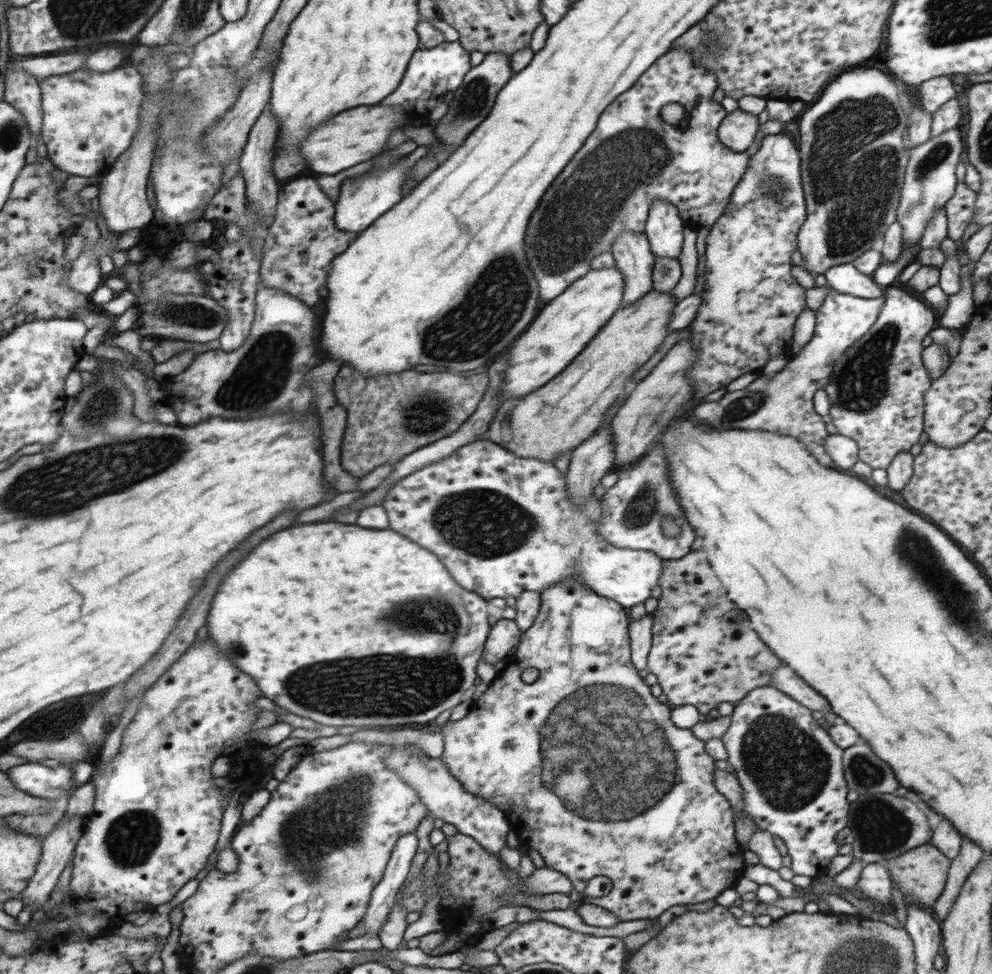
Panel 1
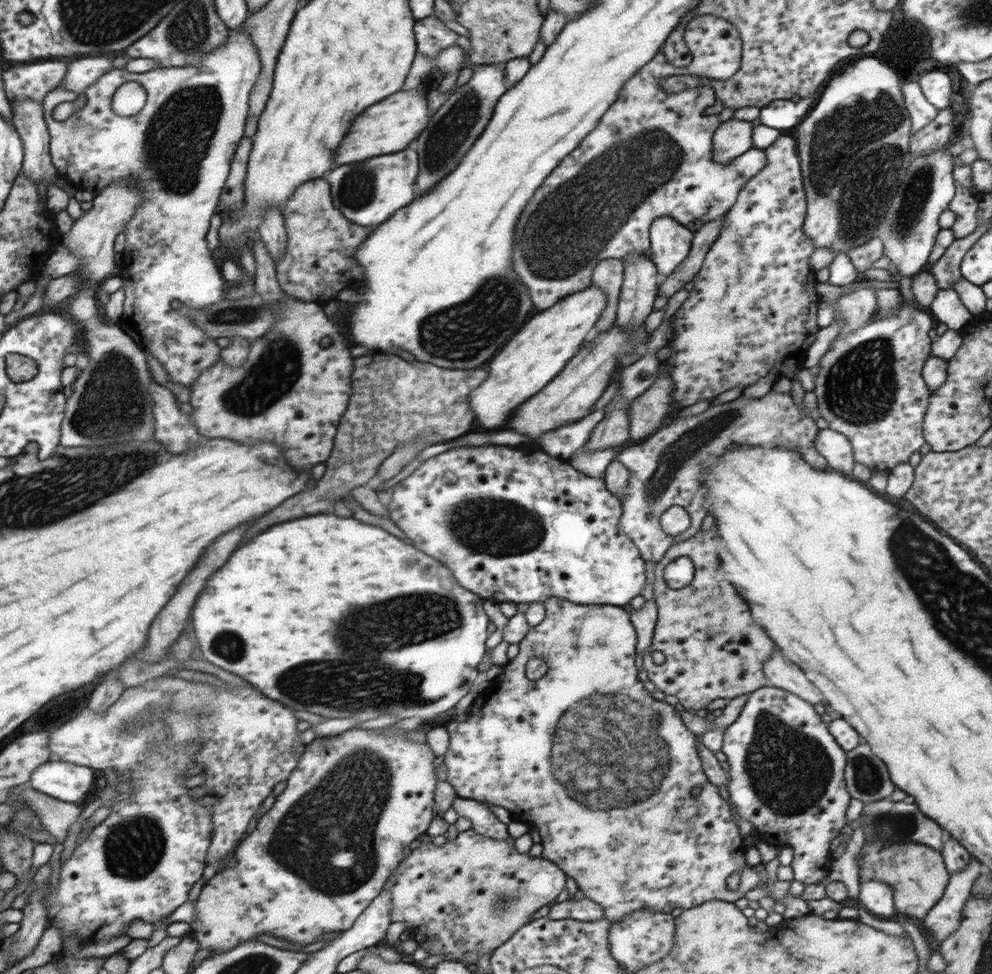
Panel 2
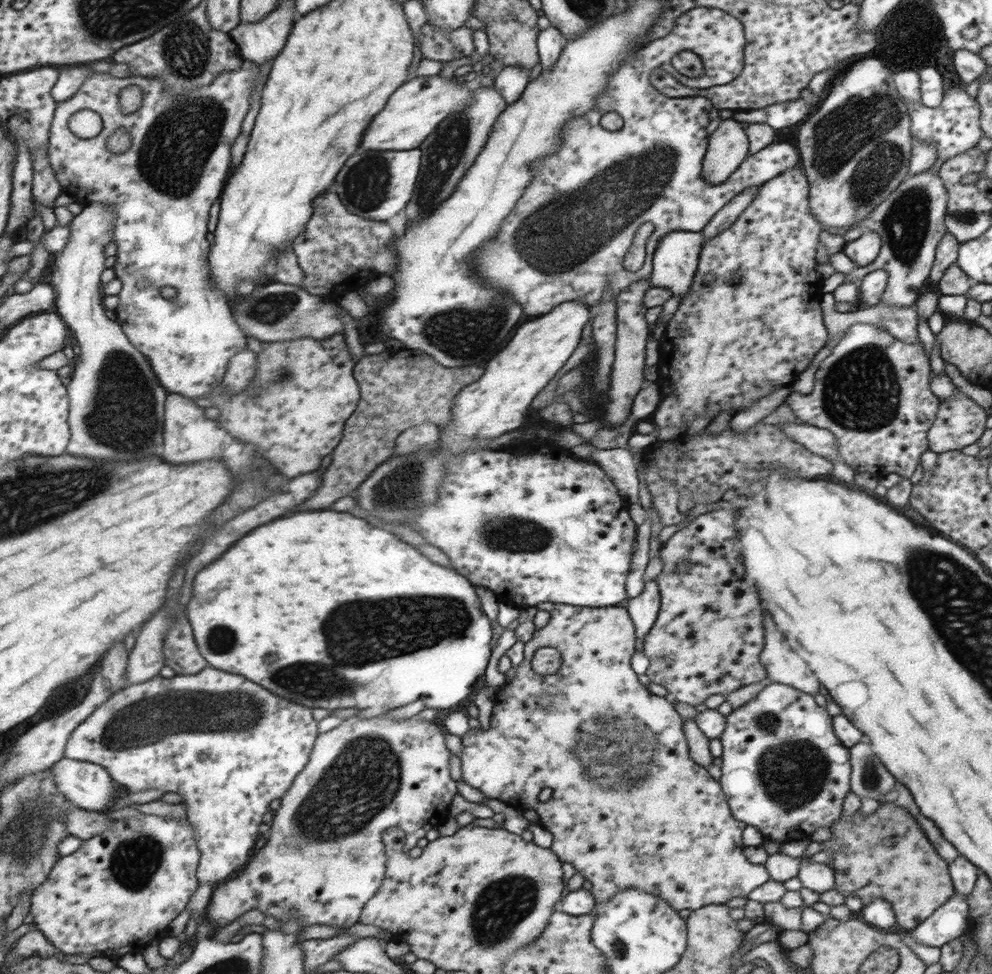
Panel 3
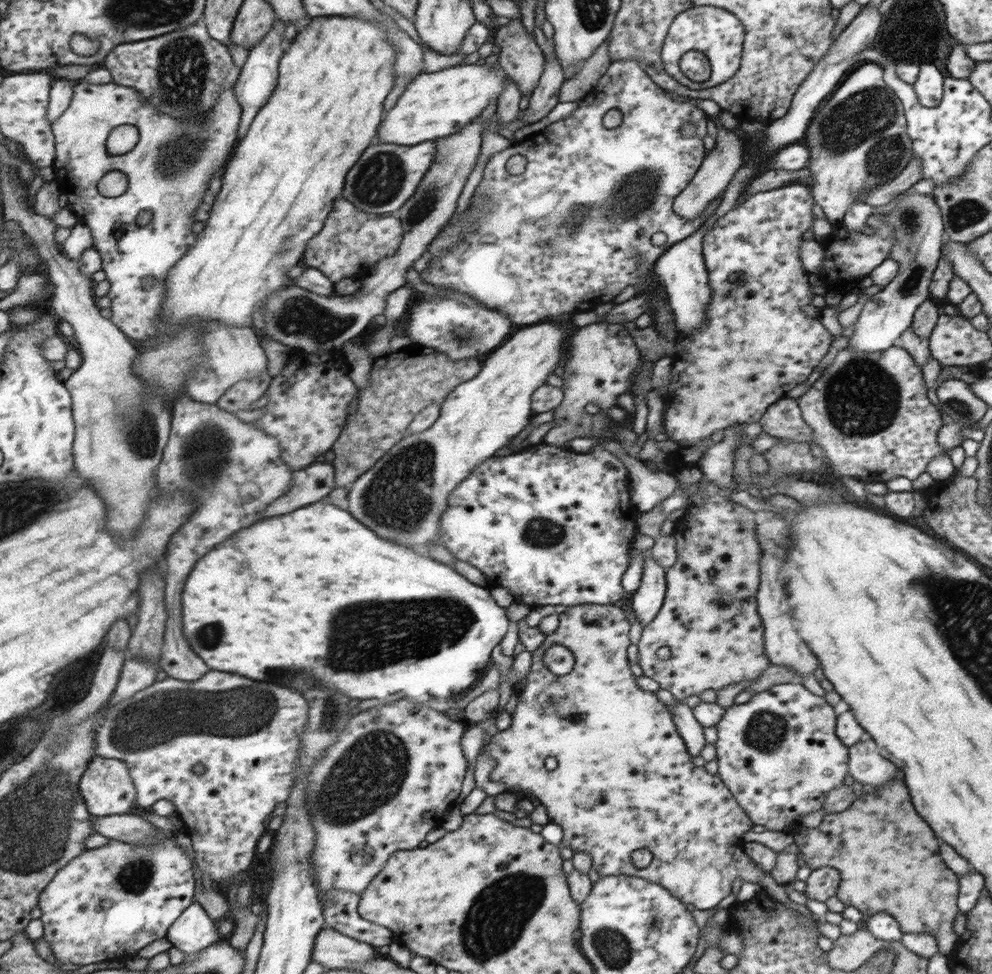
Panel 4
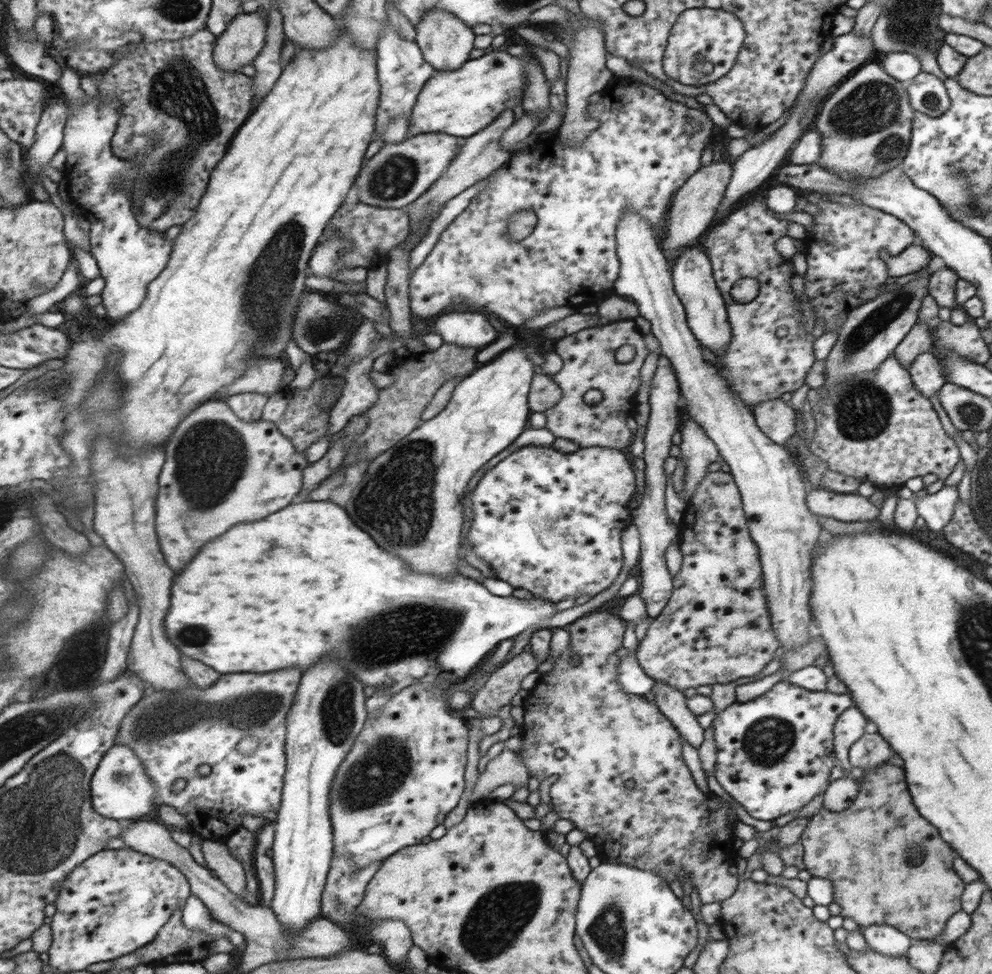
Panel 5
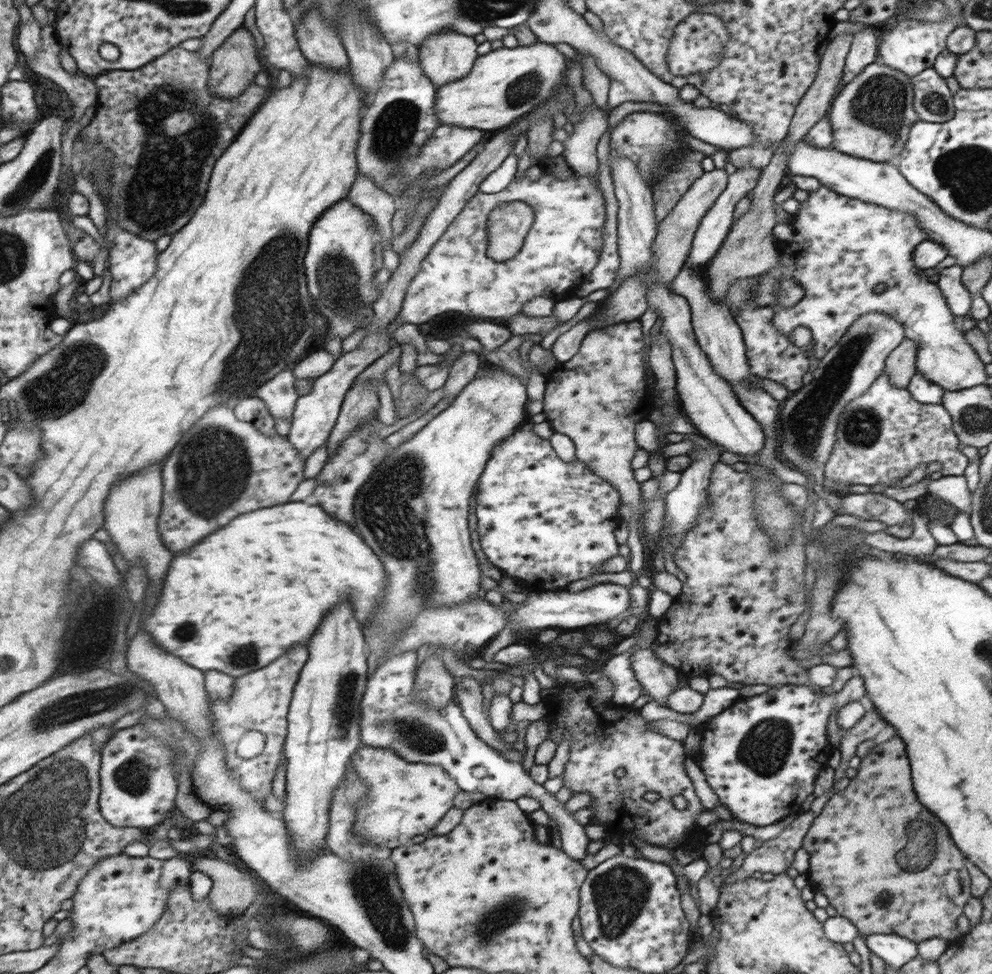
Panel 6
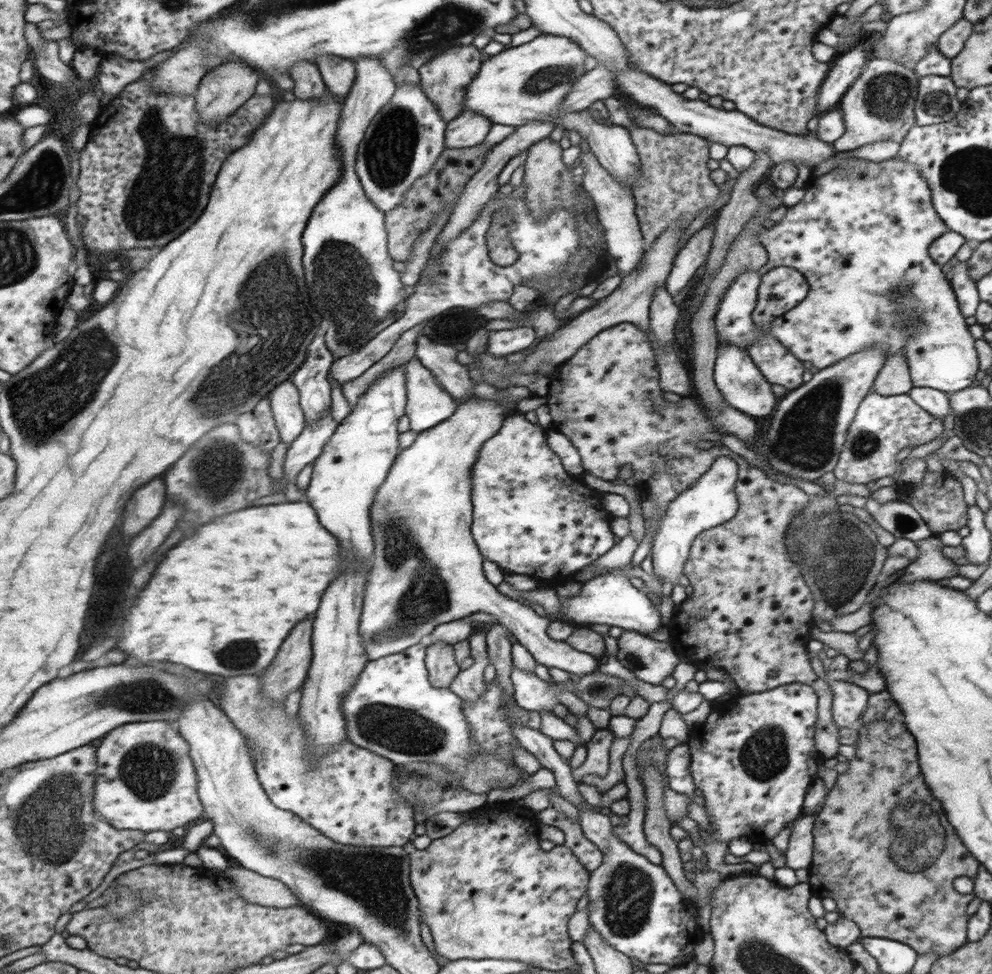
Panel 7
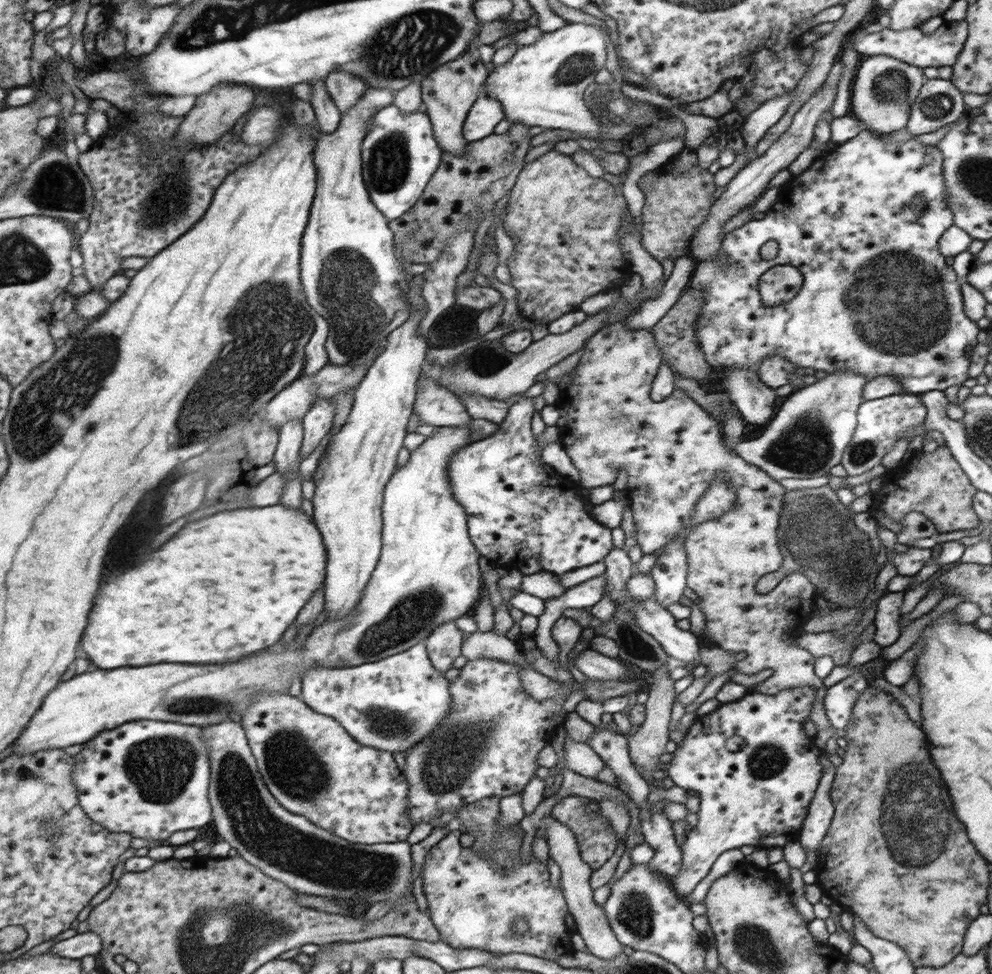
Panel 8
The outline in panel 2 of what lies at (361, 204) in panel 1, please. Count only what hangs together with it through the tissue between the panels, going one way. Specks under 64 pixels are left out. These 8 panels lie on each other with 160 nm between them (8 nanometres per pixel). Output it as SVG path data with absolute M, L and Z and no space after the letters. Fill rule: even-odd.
M402 150L392 156L380 156L360 164L348 164L336 168L326 178L332 180L335 203L343 213L356 224L376 226L390 220L396 211L414 200L414 180L418 176L419 156L414 150ZM380 184L380 186L376 186Z

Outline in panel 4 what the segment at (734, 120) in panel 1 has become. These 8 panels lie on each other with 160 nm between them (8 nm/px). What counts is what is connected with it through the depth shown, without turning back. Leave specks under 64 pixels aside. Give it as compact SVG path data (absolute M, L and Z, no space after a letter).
M717 119L715 122L718 129L715 146L711 150L711 154L707 156L703 166L699 168L696 180L691 180L692 188L688 188L688 192L681 192L674 202L675 212L686 220L697 219L699 214L702 211L706 211L714 200L720 198L720 194L724 192L724 188L730 184L734 174L736 174L736 171L742 166L742 162L744 162L744 144L742 144L740 136L736 136L730 130L726 130Z

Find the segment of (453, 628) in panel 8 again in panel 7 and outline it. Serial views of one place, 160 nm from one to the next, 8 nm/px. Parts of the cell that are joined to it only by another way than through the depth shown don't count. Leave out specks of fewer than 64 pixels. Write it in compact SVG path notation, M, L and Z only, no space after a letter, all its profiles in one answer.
M447 642L427 643L426 665L431 684L436 688L449 688L461 671L454 659L454 648Z

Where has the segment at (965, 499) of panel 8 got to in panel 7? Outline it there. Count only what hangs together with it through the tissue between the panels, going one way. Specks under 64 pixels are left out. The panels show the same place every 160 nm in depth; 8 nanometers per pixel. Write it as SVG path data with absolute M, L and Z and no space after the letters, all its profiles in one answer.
M947 468L942 472L932 473L926 470L920 486L914 484L899 484L898 501L910 503L927 522L934 536L946 531L958 531L967 525L967 508L962 481L955 477Z

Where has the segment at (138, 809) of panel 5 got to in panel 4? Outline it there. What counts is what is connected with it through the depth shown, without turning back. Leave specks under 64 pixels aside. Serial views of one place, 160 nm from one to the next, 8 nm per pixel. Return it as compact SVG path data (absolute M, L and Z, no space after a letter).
M96 756L80 783L81 793L86 798L92 816L106 817L128 815L139 803L139 792L131 775L131 768L125 760Z

